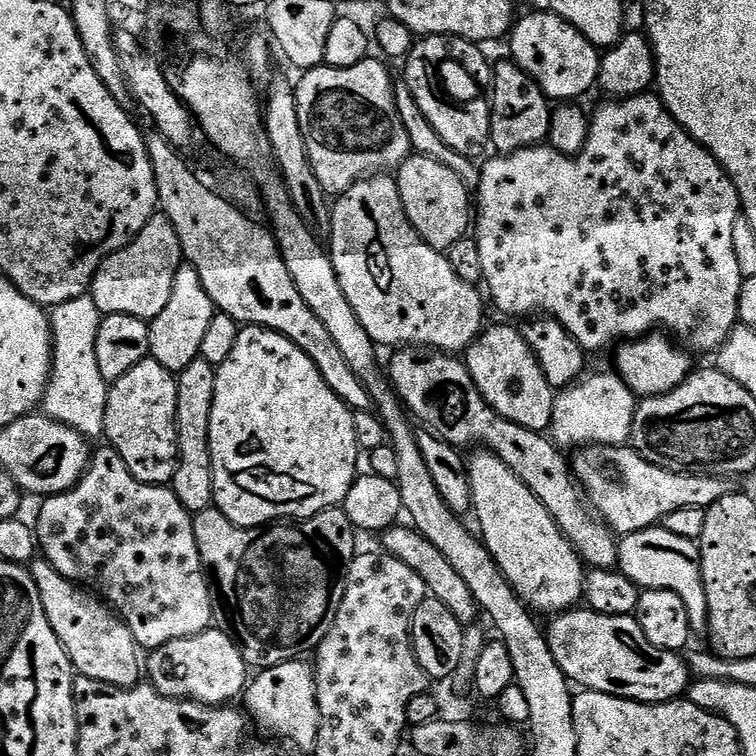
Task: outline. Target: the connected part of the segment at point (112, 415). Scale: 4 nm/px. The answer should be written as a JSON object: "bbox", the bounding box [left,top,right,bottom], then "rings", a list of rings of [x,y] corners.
{"bbox":[103,358,180,485],"rings":[[[151,358],[111,381],[106,398],[103,439],[126,462],[130,474],[143,484],[171,485],[180,447],[176,441],[177,377]]]}

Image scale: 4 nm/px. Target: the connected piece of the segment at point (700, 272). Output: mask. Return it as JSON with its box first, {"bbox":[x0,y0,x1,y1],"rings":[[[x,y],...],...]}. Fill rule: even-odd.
{"bbox":[474,94,744,354],"rings":[[[641,94],[612,98],[604,103],[608,104],[602,105],[596,113],[591,113],[588,137],[579,152],[569,154],[551,146],[537,146],[522,148],[517,152],[496,154],[493,155],[493,160],[482,164],[480,186],[474,192],[475,203],[476,200],[480,203],[474,208],[474,235],[478,242],[478,255],[482,257],[482,284],[486,292],[488,287],[487,295],[490,297],[491,307],[493,304],[498,311],[505,312],[508,316],[527,317],[529,314],[543,314],[557,320],[588,354],[600,352],[603,348],[611,349],[617,342],[639,338],[656,329],[667,330],[685,349],[693,353],[715,353],[726,342],[733,328],[737,327],[740,318],[738,294],[744,275],[738,270],[738,258],[734,254],[734,222],[742,215],[738,190],[711,152],[707,152],[668,113],[659,95]]]}

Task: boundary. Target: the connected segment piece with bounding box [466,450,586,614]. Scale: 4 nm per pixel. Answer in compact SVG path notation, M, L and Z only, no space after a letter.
M487 450L472 454L466 460L472 508L480 523L479 535L494 562L520 599L537 613L559 614L575 609L584 595L584 561L572 549L572 543L564 537L546 506L542 506L506 462Z

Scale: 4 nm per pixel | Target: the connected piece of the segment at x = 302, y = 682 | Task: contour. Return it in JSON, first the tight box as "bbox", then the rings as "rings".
{"bbox":[242,658,320,753],"rings":[[[297,658],[257,671],[243,693],[242,701],[247,715],[255,723],[257,720],[270,735],[280,735],[294,747],[311,753],[318,738],[320,715],[316,701],[316,673],[311,663],[304,662]]]}

